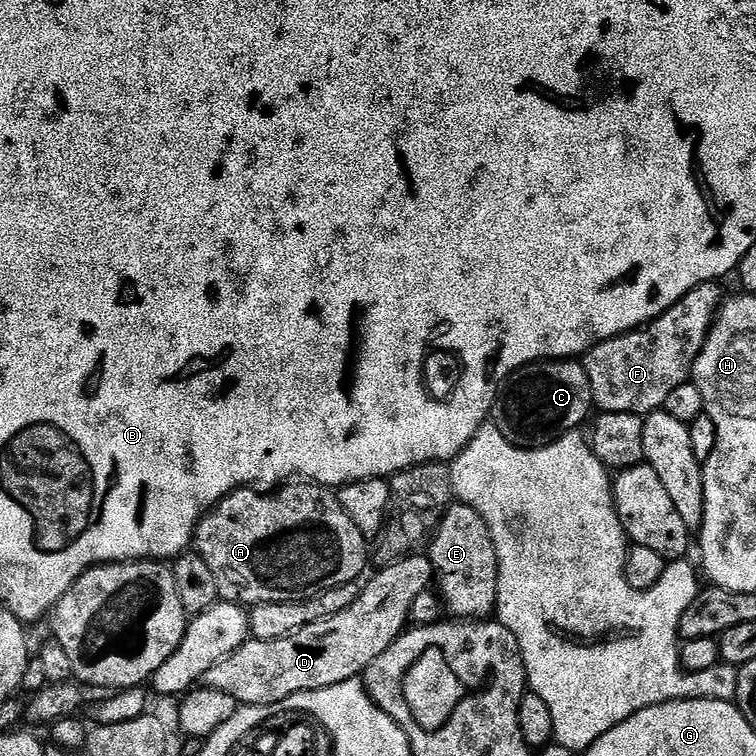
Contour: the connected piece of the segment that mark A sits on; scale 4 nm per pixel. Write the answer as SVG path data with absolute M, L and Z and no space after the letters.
M288 482L269 491L272 492L269 496L263 496L260 492L263 491L252 486L236 489L225 500L221 500L215 508L204 513L200 526L196 530L195 551L199 552L200 557L206 562L206 566L210 566L210 571L214 573L214 582L220 591L221 601L241 606L265 604L266 602L302 602L303 600L312 600L315 596L320 596L343 584L357 583L361 579L359 576L363 574L364 567L368 564L369 541L362 534L362 530L358 530L358 526L354 526L354 522L350 522L350 514L346 514L346 510L342 510L335 491L311 482Z

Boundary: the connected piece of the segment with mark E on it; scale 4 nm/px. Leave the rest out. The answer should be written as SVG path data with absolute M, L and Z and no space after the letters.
M456 502L443 513L435 532L431 537L430 559L438 584L440 580L438 595L445 609L464 622L489 619L496 611L498 558L486 522L482 522L482 518L470 505Z

